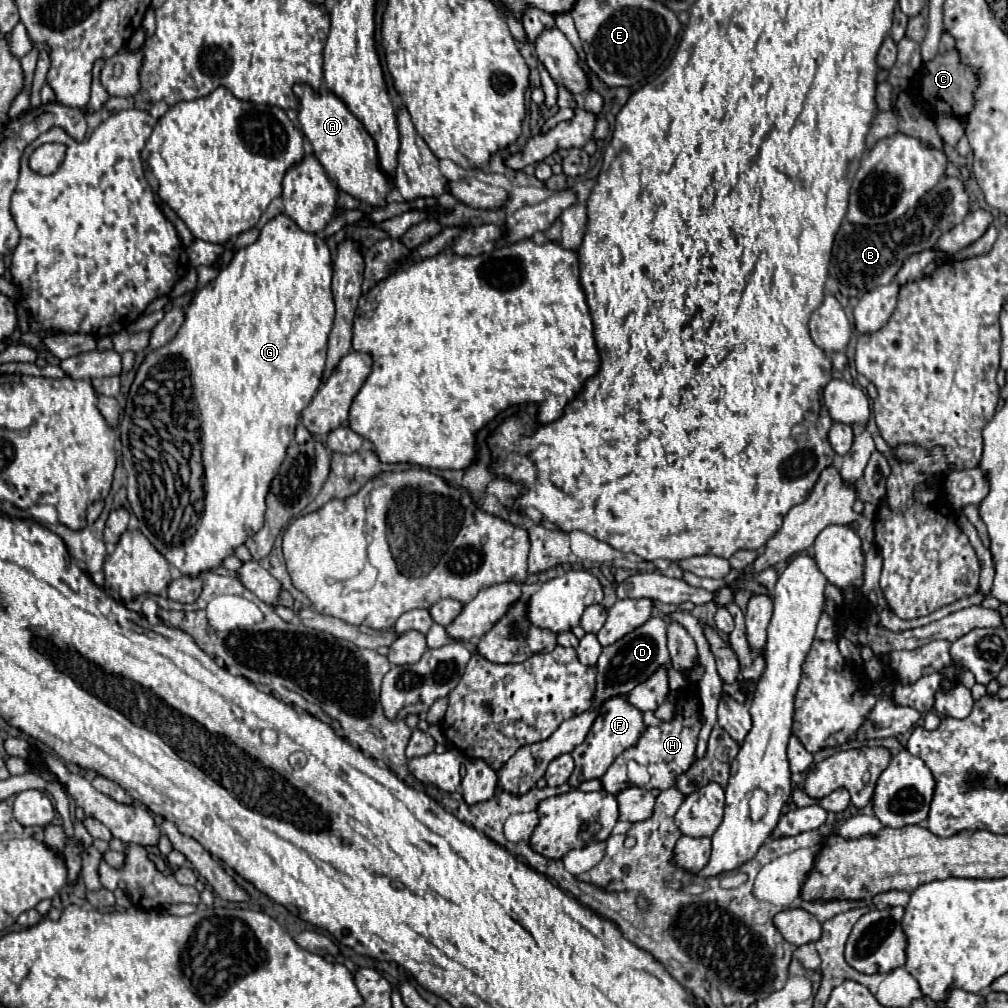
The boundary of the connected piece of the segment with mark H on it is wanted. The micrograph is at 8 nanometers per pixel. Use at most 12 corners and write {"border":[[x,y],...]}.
{"border":[[698,685],[676,691],[676,713],[646,727],[600,777],[630,787],[626,761],[648,765],[646,789],[670,789],[694,763],[704,725]]}

